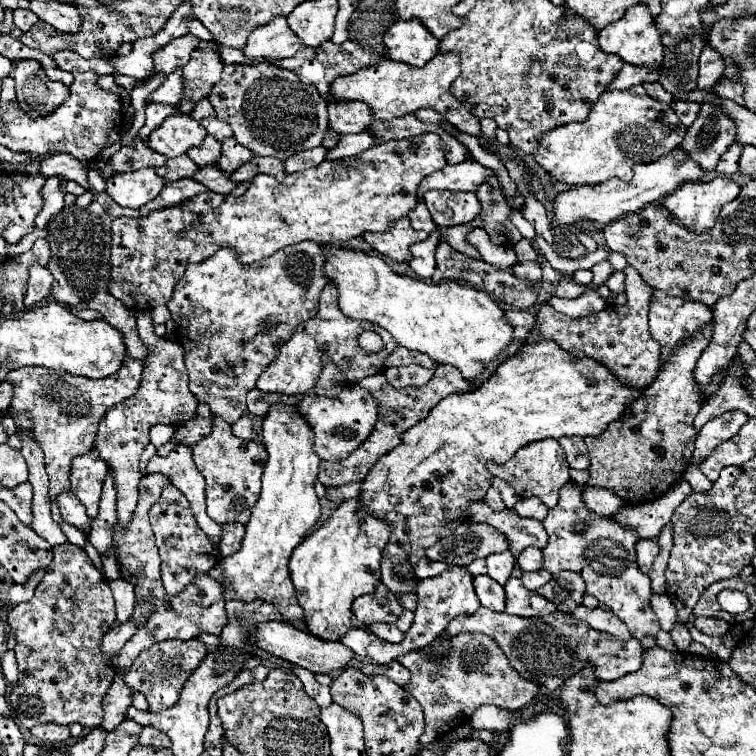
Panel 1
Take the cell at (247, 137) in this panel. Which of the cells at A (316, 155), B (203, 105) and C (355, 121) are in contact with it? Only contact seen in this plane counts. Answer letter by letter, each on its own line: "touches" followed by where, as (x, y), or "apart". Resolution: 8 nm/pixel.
A: touches (302, 150)
B: touches (212, 106)
C: touches (327, 116)

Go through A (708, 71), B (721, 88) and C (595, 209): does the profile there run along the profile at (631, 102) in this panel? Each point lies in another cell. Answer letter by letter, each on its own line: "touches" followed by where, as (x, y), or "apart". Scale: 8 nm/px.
A: apart
B: apart
C: touches (631, 171)

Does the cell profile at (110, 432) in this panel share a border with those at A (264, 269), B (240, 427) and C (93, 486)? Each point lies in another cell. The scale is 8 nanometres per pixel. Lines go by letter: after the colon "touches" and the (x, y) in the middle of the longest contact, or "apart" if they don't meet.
A: touches (186, 369)
B: apart
C: touches (102, 459)

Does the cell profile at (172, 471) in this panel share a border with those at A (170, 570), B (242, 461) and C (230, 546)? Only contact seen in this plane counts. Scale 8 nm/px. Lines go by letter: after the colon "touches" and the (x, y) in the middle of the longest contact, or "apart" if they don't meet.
A: touches (192, 512)
B: touches (204, 489)
C: touches (220, 534)

